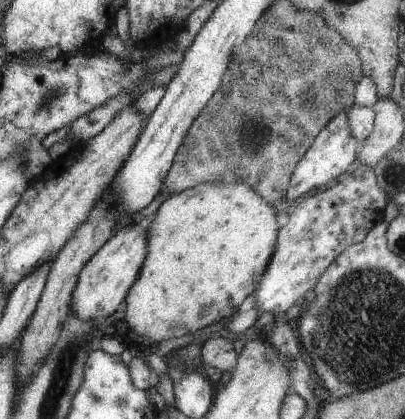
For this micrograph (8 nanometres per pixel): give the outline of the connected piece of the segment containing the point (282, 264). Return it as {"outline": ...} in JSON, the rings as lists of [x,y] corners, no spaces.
{"outline":[[[362,163],[344,180],[340,180],[329,189],[318,192],[299,204],[293,204],[289,210],[288,224],[279,230],[274,254],[257,288],[254,306],[260,308],[261,315],[264,312],[272,312],[274,316],[279,312],[280,314],[285,313],[307,290],[312,290],[319,282],[326,267],[347,246],[362,242],[362,239],[366,238],[368,231],[378,220],[381,220],[382,211],[387,203],[388,194],[381,189],[381,186],[378,186],[374,169],[366,163]]]}

